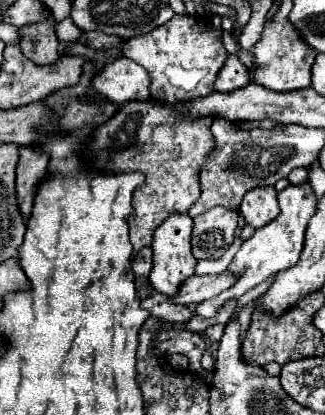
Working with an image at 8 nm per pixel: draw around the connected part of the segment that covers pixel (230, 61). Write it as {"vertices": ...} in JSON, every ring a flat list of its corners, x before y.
{"vertices":[[229,54,223,68,217,74,215,90,217,92,231,92,237,88,243,88,247,84,247,68,239,62,235,54]]}

